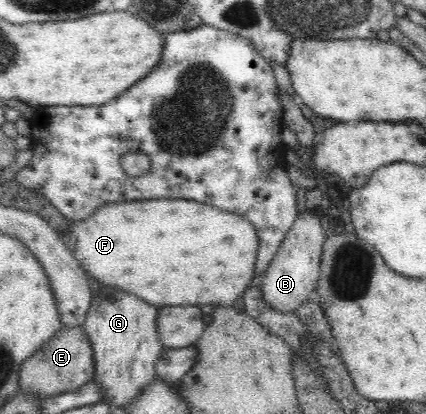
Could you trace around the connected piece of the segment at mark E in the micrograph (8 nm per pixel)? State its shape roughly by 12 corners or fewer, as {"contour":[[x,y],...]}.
{"contour":[[83,326],[59,329],[20,367],[19,391],[53,396],[94,377]]}

